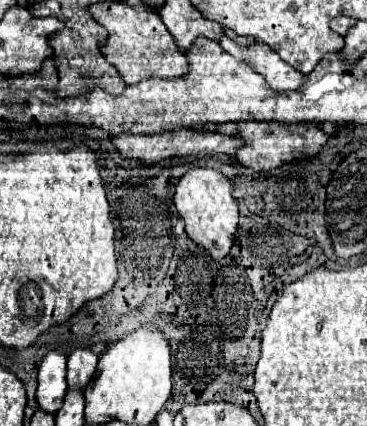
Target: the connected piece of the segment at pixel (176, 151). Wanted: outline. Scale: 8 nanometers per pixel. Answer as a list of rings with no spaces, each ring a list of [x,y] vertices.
[[[178,128],[172,132],[162,132],[162,134],[120,134],[112,138],[114,148],[118,154],[126,160],[138,160],[146,166],[154,166],[160,160],[166,158],[176,158],[176,156],[206,156],[206,154],[232,154],[236,148],[240,148],[244,142],[240,138],[232,136],[222,136],[218,132],[198,132],[192,128]]]

